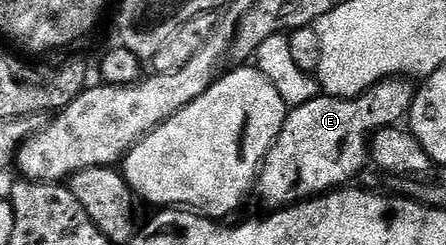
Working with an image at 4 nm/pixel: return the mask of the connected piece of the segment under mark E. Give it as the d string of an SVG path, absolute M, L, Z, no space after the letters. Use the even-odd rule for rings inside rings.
M392 79L390 81L377 83L372 87L372 89L365 91L360 97L329 97L326 95L320 95L318 97L314 97L309 103L305 103L301 107L290 110L287 114L287 118L285 119L285 123L283 124L281 135L277 135L277 139L273 143L273 147L269 151L269 155L263 161L263 167L259 170L259 176L257 178L257 193L260 193L260 195L263 196L264 203L268 205L266 208L271 211L286 209L289 205L299 204L300 201L309 201L313 197L318 197L324 193L329 193L336 189L342 189L350 186L352 182L354 182L351 180L353 180L363 168L368 168L369 146L375 136L375 132L377 132L378 129L390 129L398 126L400 122L402 122L399 120L401 120L402 117L404 120L404 118L410 114L411 104L413 103L416 92L416 86L412 84L410 80Z

